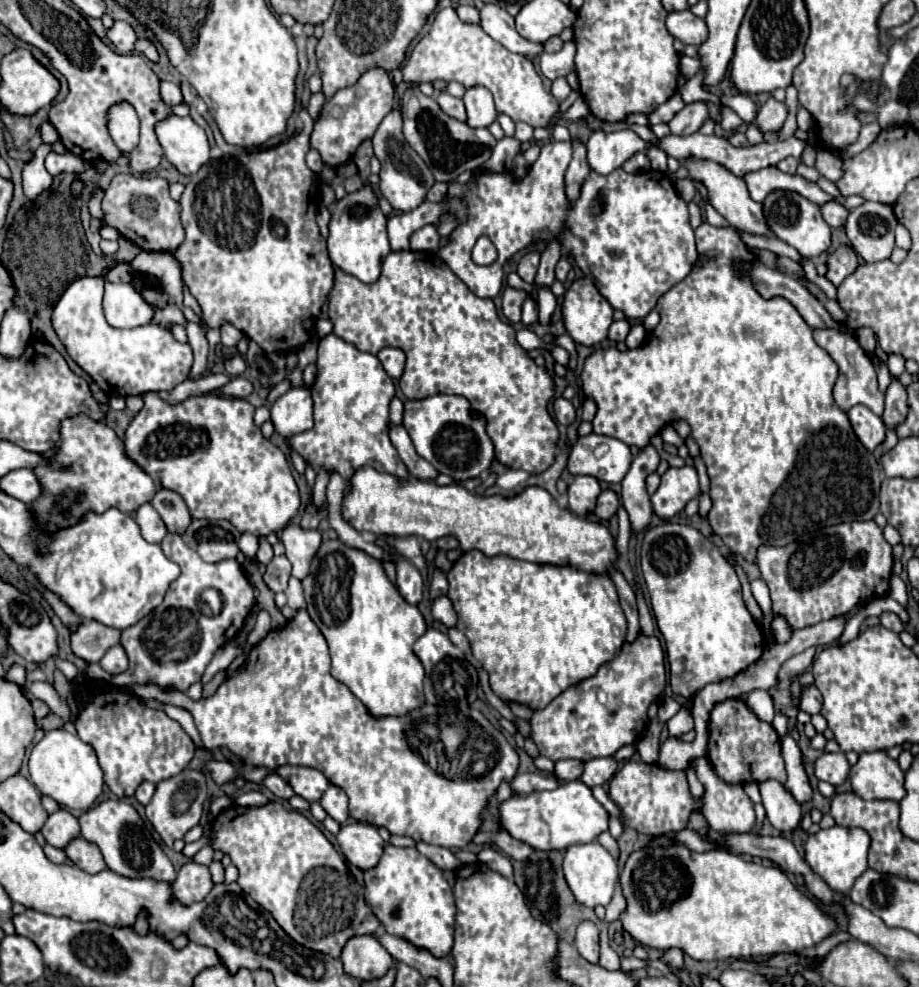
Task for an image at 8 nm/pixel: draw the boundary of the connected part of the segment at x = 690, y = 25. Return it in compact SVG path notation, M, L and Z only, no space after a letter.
M674 11L666 19L668 31L684 45L702 45L708 39L706 21L696 17L692 11Z

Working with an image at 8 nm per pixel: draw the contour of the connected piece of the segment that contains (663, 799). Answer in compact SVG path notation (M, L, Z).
M626 761L624 767L618 769L610 779L608 795L620 807L624 827L636 829L644 835L680 831L688 825L694 811L702 811L702 801L696 801L690 793L686 771L670 771L656 763Z

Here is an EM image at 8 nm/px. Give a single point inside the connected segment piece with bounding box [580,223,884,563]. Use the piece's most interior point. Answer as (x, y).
(745, 373)

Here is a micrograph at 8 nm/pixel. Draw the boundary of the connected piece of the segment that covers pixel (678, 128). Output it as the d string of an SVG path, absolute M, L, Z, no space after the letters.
M700 101L700 103L686 105L680 113L676 113L676 117L668 125L670 125L672 135L688 137L688 135L700 131L700 127L706 121L708 121L708 105L704 101Z

